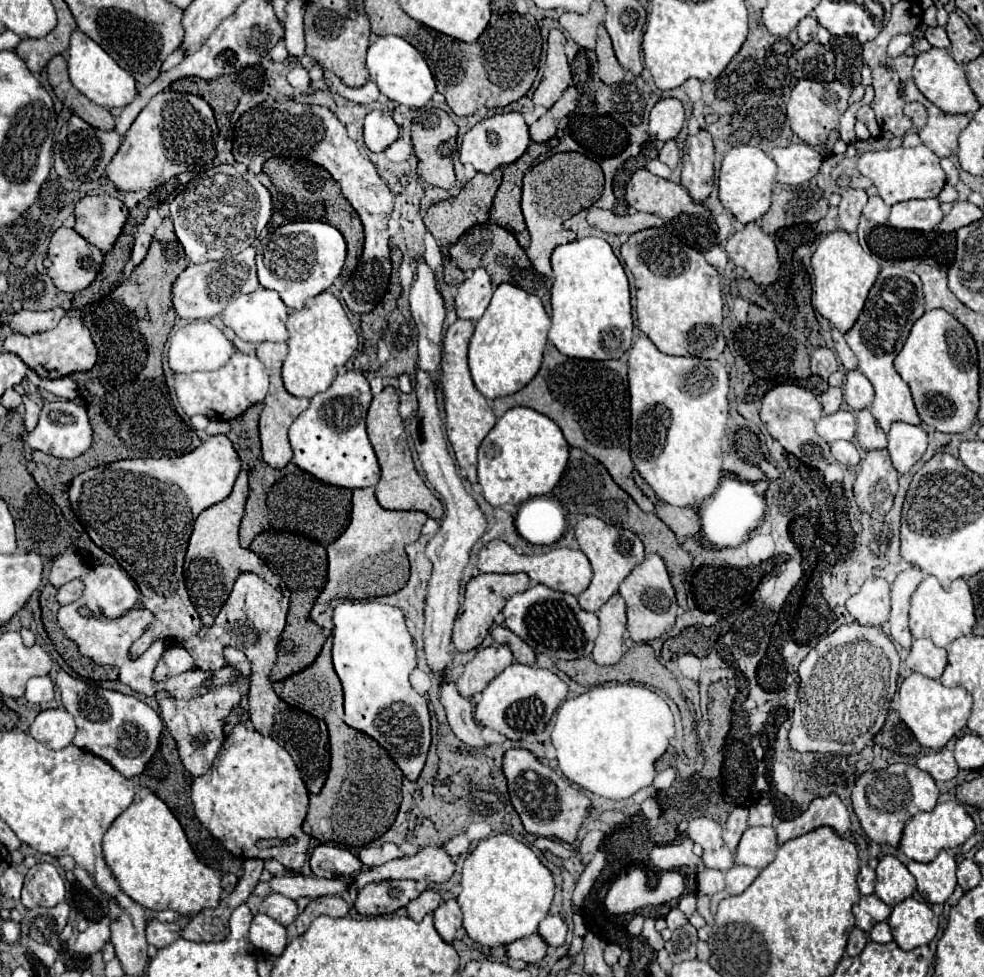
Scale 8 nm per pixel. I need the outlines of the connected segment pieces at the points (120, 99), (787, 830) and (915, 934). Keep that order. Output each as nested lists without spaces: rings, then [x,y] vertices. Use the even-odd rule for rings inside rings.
[[[75,31],[71,35],[69,51],[67,51],[67,67],[69,67],[69,79],[71,83],[93,103],[111,109],[111,107],[125,107],[135,97],[135,79],[121,69],[93,39],[89,39],[85,33]]]
[[[837,795],[819,797],[815,799],[809,809],[793,821],[779,821],[777,823],[777,837],[779,845],[795,839],[799,835],[811,833],[819,827],[831,827],[837,835],[843,835],[849,829],[849,811]]]
[[[909,897],[893,907],[889,925],[895,943],[903,951],[911,951],[921,945],[929,945],[935,939],[939,919],[927,903]]]

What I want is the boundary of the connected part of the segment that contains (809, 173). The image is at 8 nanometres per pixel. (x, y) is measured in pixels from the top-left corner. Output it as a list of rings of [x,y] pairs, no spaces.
[[[797,143],[789,147],[775,147],[771,151],[777,163],[777,181],[785,185],[799,185],[817,175],[821,167],[821,155],[807,143]]]

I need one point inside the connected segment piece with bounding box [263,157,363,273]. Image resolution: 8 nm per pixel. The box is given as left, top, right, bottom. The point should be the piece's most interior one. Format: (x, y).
(306, 192)

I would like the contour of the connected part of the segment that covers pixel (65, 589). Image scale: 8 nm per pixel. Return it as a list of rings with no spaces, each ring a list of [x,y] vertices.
[[[73,579],[73,581],[65,583],[65,585],[59,589],[59,593],[57,593],[57,601],[59,601],[61,605],[73,603],[75,599],[81,597],[81,593],[83,593],[83,581]]]

